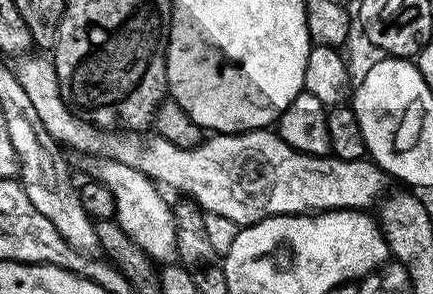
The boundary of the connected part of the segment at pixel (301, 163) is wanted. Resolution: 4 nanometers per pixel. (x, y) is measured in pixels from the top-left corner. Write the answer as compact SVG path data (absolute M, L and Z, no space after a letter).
M26 55L19 60L22 62L18 67L16 65L16 76L20 87L24 87L25 93L28 94L28 99L32 99L32 107L36 107L36 115L40 115L40 123L46 128L48 135L52 135L54 141L67 150L76 149L80 153L91 153L91 158L94 159L105 159L124 163L128 167L136 167L136 171L148 175L155 182L161 183L163 186L171 185L172 188L179 189L182 195L188 194L189 200L194 201L206 213L224 215L224 219L232 219L239 227L254 225L257 221L264 220L265 217L279 217L285 213L324 213L327 209L366 211L377 206L387 192L387 174L383 173L382 168L374 164L373 160L345 161L333 155L317 157L301 153L288 147L288 143L284 143L284 139L280 139L277 132L271 131L269 128L252 129L249 133L210 135L191 149L176 147L172 143L168 143L168 139L157 135L146 135L150 137L144 138L143 141L138 138L141 136L134 131L115 135L78 116L62 100L60 83L56 79L56 67L53 60L46 55L34 56Z

